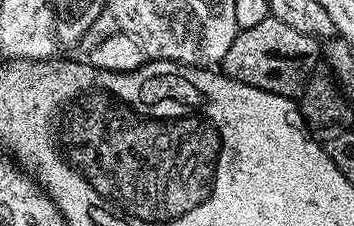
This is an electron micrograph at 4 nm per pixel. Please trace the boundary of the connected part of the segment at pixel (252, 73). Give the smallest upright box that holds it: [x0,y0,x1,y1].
[223,17,323,99]

